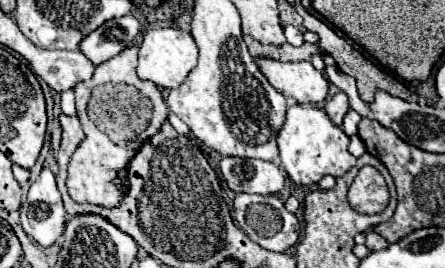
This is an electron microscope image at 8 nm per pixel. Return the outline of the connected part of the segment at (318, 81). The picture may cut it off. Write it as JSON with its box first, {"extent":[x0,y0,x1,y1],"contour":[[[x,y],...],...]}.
{"extent":[255,57,329,105],"contour":[[[257,57],[255,63],[267,81],[285,97],[291,97],[301,105],[325,101],[329,81],[309,61],[283,63],[269,57]]]}

